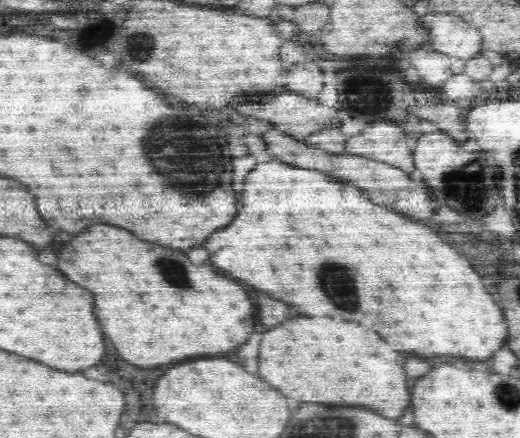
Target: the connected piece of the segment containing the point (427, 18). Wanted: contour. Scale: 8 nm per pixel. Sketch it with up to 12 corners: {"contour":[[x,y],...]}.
{"contour":[[416,14],[431,50],[466,61],[480,32],[454,14]]}

